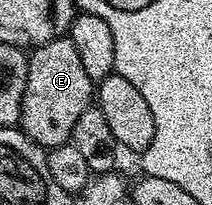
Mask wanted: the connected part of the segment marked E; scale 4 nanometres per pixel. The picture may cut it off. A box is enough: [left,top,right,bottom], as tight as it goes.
[20,38,96,150]

